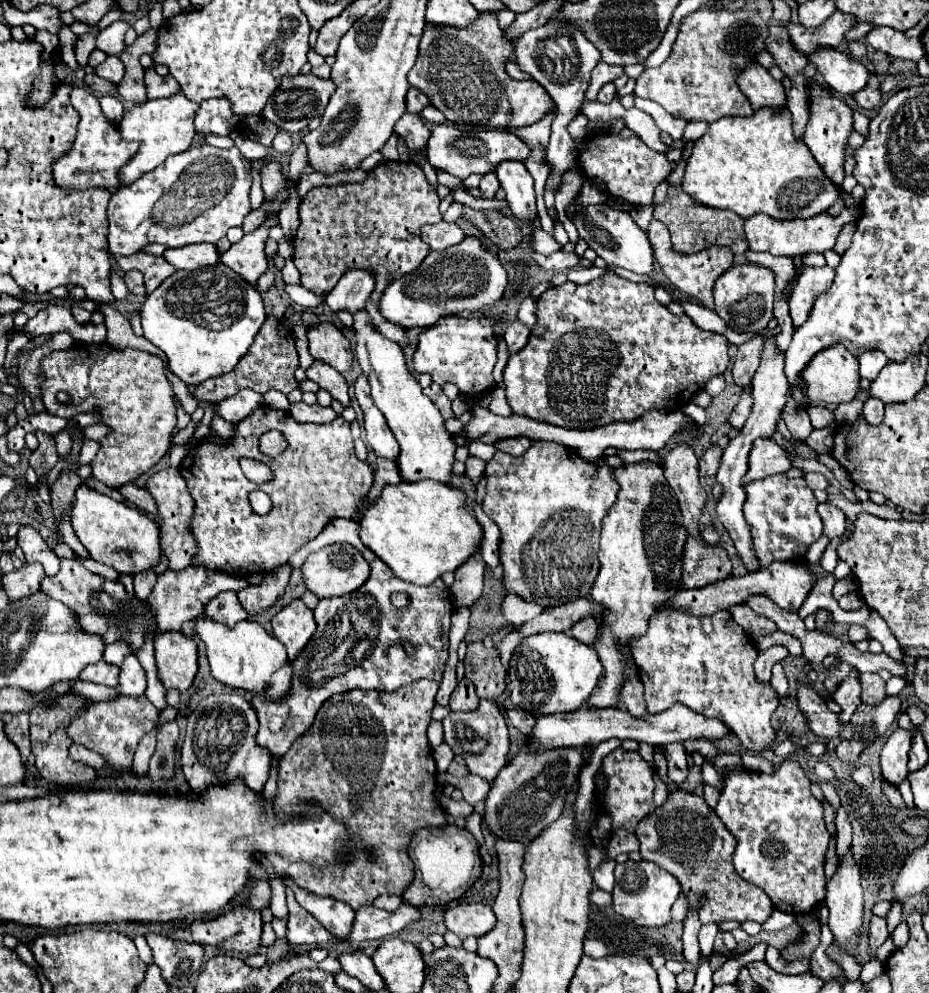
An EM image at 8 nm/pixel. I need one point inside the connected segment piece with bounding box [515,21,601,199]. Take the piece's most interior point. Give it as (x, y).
(559, 57)

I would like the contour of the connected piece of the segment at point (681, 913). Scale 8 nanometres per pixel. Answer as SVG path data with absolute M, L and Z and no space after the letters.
M681 895L681 897L675 901L673 909L671 909L671 919L673 919L673 921L683 921L685 917L687 917L687 899L685 899L685 895Z

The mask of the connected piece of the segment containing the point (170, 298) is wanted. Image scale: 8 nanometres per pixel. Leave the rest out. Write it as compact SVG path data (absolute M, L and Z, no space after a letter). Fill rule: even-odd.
M223 263L203 267L197 271L175 271L151 295L147 295L147 301L141 307L143 335L167 355L169 371L193 387L203 383L205 379L221 377L233 371L239 359L249 351L265 319L267 313L257 289L249 287L249 283L241 279L241 275L237 275Z

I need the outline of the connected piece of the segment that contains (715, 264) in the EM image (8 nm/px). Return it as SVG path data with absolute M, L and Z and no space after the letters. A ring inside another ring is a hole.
M659 221L649 223L647 237L649 237L651 247L655 251L657 263L661 265L661 269L667 275L667 279L671 281L671 285L675 289L679 289L681 293L687 293L687 295L695 297L703 307L713 311L715 309L713 307L713 283L721 273L725 273L725 269L729 269L733 265L733 253L725 251L725 247L709 247L705 251L699 251L697 255L677 255L677 253L671 251L667 227L663 223L659 223Z

